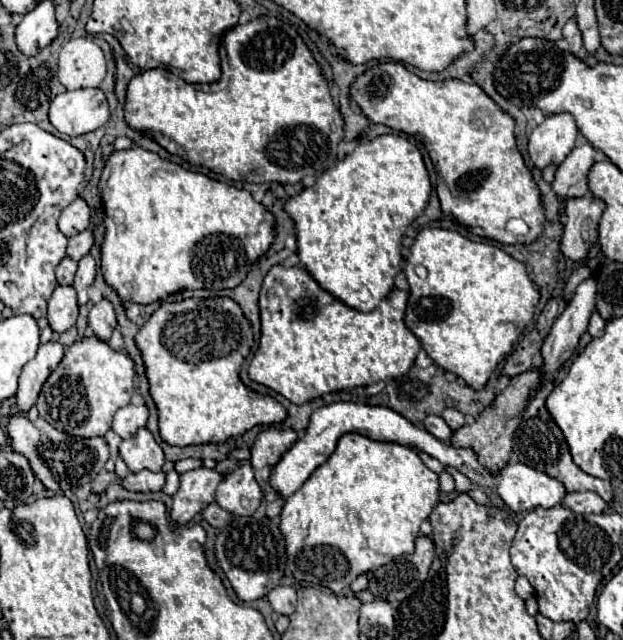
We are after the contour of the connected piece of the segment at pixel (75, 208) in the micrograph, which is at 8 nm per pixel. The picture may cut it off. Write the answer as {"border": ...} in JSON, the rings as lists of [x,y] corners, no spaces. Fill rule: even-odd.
{"border":[[[77,197],[71,205],[67,205],[63,209],[63,213],[59,217],[59,229],[63,231],[63,235],[73,237],[79,231],[89,227],[89,215],[91,215],[91,209],[89,209],[87,201]]]}

